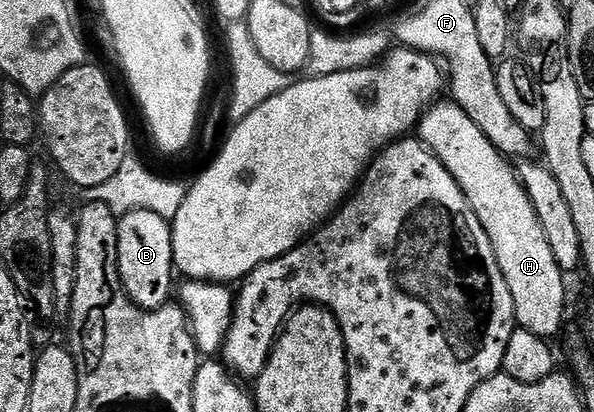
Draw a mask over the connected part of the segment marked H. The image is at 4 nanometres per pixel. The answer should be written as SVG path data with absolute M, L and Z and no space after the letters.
M452 101L435 102L427 107L416 128L417 138L421 139L426 148L435 155L456 177L456 185L468 197L480 225L484 225L484 233L488 233L488 241L492 241L492 249L496 253L496 261L500 265L500 273L504 273L504 281L508 281L508 290L512 293L514 318L517 326L528 333L536 333L536 337L547 341L553 340L553 335L562 327L562 318L566 315L566 283L564 272L556 265L556 257L552 257L552 248L548 245L548 237L544 237L544 229L536 217L536 209L532 209L532 201L522 188L518 172L512 166L511 160L480 133L480 125L460 109Z

